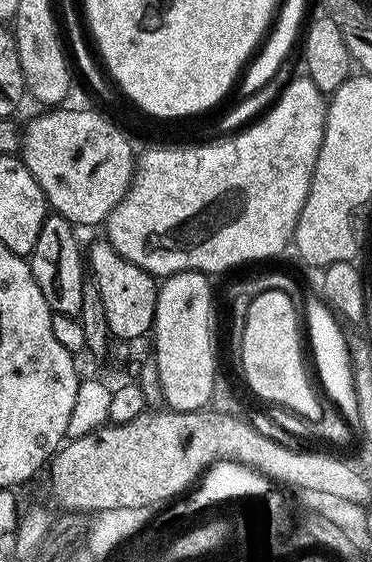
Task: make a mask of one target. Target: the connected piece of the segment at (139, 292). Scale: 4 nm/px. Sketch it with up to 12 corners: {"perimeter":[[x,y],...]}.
{"perimeter":[[105,239],[88,249],[110,337],[154,328],[159,282]]}

